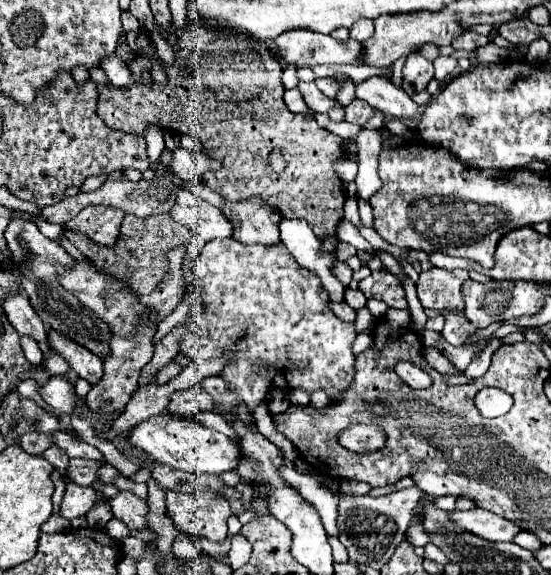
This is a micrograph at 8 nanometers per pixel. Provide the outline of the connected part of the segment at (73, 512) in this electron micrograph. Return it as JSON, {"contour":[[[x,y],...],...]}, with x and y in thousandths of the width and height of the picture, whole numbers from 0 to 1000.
{"contour":[[[125,838],[114,873],[111,873],[111,883],[107,883],[107,897],[122,901],[122,904],[132,904],[140,897],[154,897],[158,887],[169,883],[172,866],[176,866],[176,856],[169,849],[154,849],[136,838]]]}

